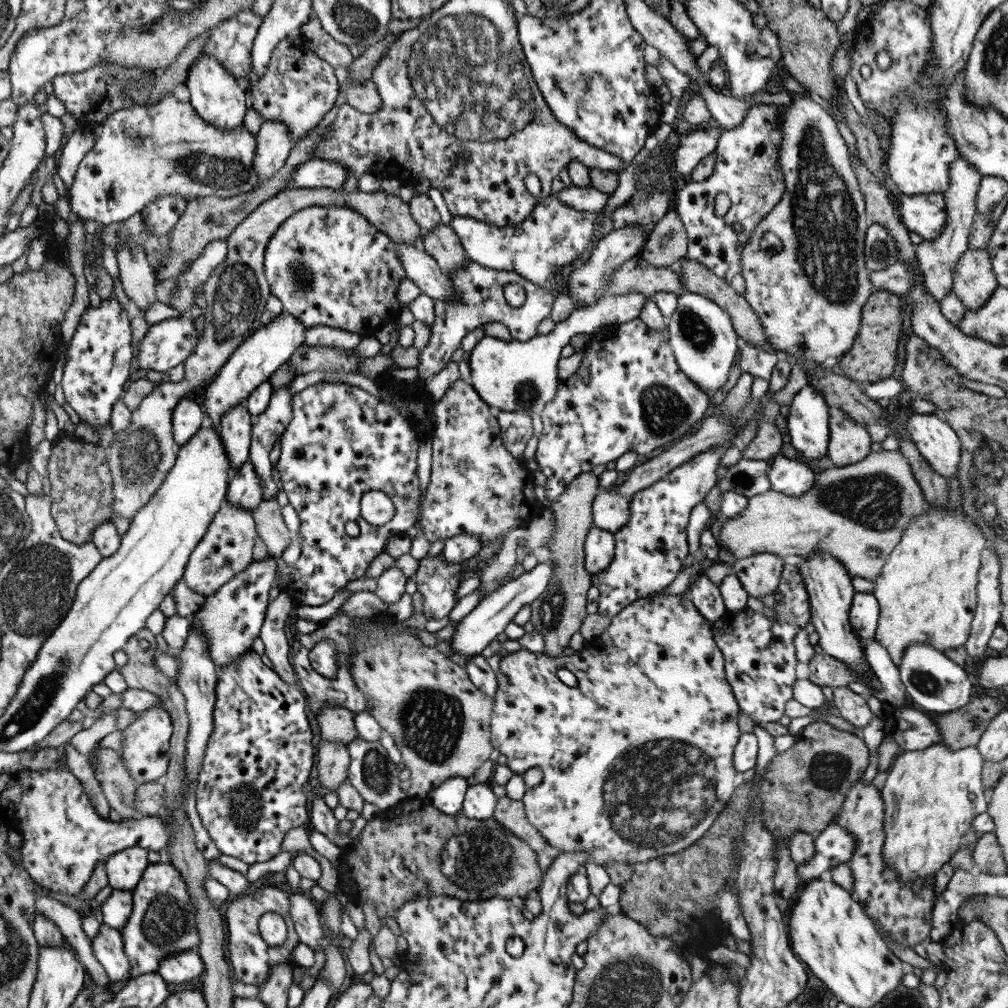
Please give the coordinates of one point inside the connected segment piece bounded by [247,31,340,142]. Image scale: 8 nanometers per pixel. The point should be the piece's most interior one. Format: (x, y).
(298, 88)

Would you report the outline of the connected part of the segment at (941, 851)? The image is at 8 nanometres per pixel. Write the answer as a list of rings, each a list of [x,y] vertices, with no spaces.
[[[945,743],[930,744],[926,750],[902,751],[887,771],[888,777],[881,790],[884,804],[884,847],[882,858],[896,872],[900,882],[915,884],[928,880],[958,851],[964,832],[971,828],[974,818],[987,810],[982,783],[983,760],[978,747],[968,746],[954,752]]]

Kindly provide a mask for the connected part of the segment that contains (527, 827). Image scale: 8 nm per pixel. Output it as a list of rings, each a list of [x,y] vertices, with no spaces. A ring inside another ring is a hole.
[[[508,796],[497,800],[492,818],[497,820],[503,828],[521,838],[532,850],[542,851],[548,847],[542,833],[526,817],[521,801],[512,800]]]

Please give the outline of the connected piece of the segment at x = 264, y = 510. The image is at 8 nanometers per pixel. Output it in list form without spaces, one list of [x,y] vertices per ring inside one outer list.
[[[275,497],[272,500],[262,500],[253,512],[257,534],[266,544],[270,556],[280,558],[293,538],[282,518],[281,508]]]

